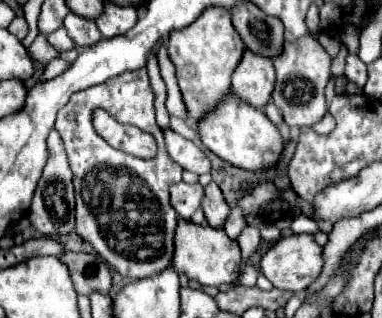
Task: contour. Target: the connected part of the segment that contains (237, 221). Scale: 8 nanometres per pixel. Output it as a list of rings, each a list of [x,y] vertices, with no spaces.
[[[234,207],[226,219],[226,225],[224,225],[224,231],[228,237],[232,239],[238,239],[238,235],[248,227],[248,221],[244,217],[244,211],[240,207]]]

